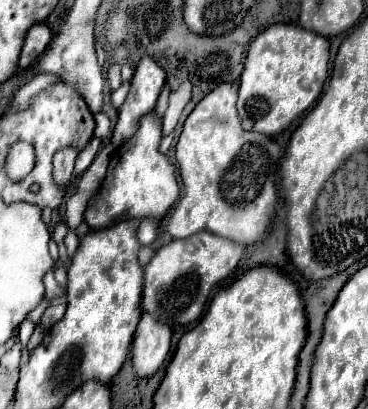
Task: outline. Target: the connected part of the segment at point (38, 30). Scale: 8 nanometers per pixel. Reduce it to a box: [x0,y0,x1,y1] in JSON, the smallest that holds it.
[20,24,52,68]

